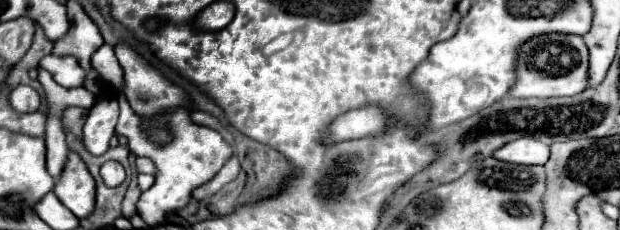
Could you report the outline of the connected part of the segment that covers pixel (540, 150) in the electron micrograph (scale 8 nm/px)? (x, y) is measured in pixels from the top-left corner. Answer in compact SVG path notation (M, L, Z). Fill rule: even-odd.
M520 137L496 149L494 157L498 161L516 163L516 165L544 165L550 157L550 151L548 145L534 141L534 137Z

